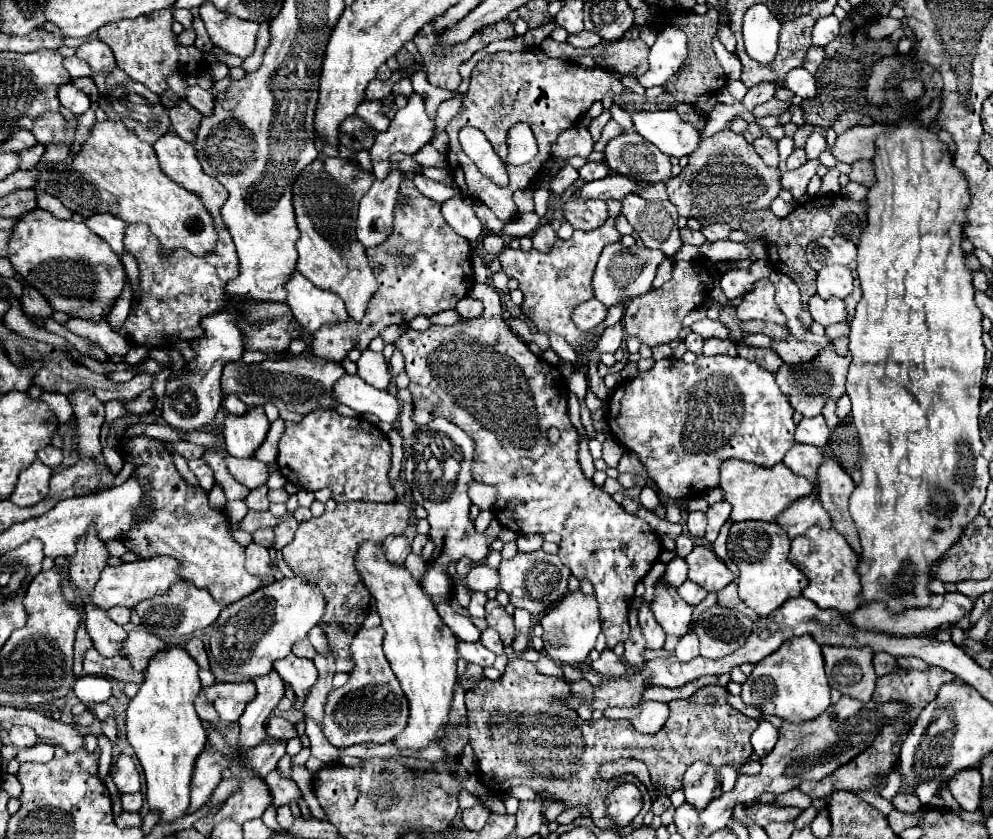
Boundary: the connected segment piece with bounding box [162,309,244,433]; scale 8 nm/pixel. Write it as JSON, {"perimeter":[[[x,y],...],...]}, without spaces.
{"perimeter":[[[228,309],[216,315],[210,315],[202,321],[202,327],[206,331],[206,335],[202,339],[192,341],[192,349],[196,351],[196,361],[186,363],[184,371],[178,379],[168,381],[166,385],[166,395],[164,395],[164,403],[162,403],[162,419],[166,421],[166,425],[178,429],[178,431],[196,431],[202,427],[208,427],[212,423],[212,419],[216,417],[218,409],[220,409],[220,375],[222,375],[222,367],[226,363],[238,361],[244,353],[244,345],[242,345],[242,333],[236,325],[236,321],[240,319],[240,313],[236,309]]]}

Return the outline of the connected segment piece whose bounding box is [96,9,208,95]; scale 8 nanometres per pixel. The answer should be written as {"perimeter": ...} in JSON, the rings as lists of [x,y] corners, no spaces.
{"perimeter":[[[162,9],[150,15],[140,15],[136,19],[122,19],[112,25],[104,25],[98,33],[98,39],[104,41],[116,57],[116,65],[134,81],[144,83],[154,93],[162,95],[168,85],[166,77],[180,71],[184,75],[200,75],[208,69],[204,53],[196,47],[184,47],[176,43],[176,33],[172,31],[172,13],[170,9]]]}

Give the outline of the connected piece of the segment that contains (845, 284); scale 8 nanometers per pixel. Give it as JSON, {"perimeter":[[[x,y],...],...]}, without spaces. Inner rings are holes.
{"perimeter":[[[828,265],[818,271],[818,295],[822,299],[846,299],[852,293],[852,273],[842,265]]]}

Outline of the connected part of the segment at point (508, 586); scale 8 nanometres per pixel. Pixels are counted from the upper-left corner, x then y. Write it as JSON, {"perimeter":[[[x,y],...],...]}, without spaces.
{"perimeter":[[[544,551],[534,553],[516,553],[512,559],[502,559],[500,567],[500,587],[510,595],[514,607],[530,611],[534,617],[552,609],[568,591],[570,569],[560,561],[558,555],[548,555]]]}

